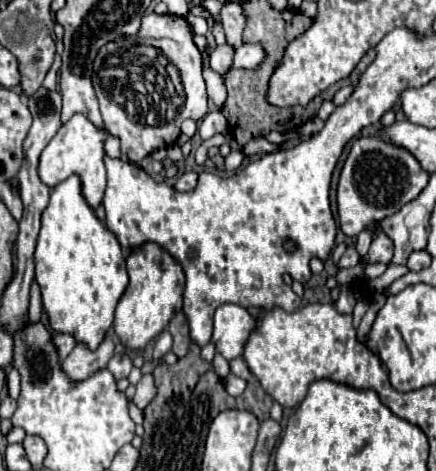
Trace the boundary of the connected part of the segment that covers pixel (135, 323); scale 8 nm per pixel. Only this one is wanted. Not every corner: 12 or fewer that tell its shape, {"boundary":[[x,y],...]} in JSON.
{"boundary":[[156,244],[132,250],[114,332],[142,350],[182,308],[184,270]]}

